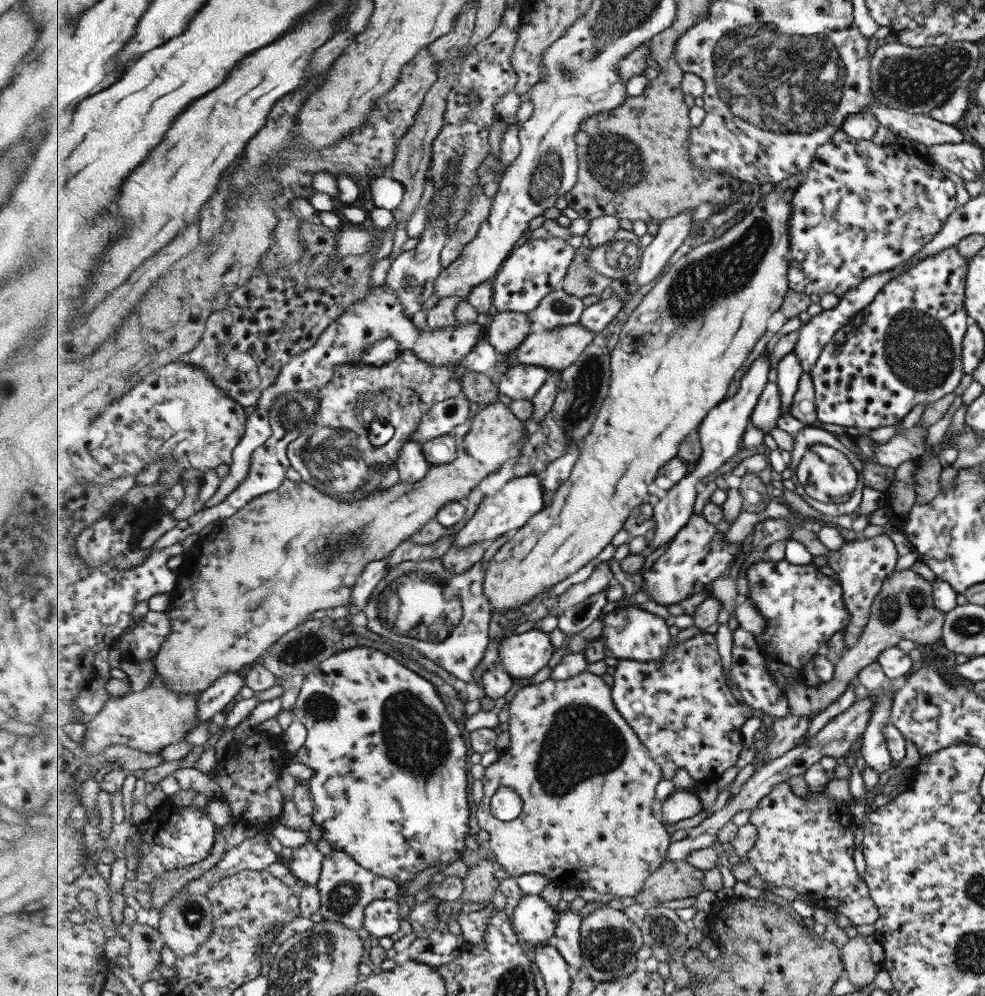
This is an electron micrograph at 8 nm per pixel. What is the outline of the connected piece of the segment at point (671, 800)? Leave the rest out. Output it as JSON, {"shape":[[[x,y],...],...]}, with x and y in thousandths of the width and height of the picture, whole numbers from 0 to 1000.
{"shape":[[[687,793],[673,807],[673,824],[676,828],[688,827],[698,821],[709,819],[715,812],[711,801],[698,793]]]}

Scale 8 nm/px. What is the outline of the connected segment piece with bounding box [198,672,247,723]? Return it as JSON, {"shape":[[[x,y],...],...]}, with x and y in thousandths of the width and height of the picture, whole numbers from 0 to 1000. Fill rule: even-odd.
{"shape":[[[234,675],[225,679],[203,700],[201,708],[201,721],[203,725],[209,726],[212,723],[222,722],[223,715],[229,714],[238,705],[238,701],[246,695],[250,689],[250,683],[243,675]]]}

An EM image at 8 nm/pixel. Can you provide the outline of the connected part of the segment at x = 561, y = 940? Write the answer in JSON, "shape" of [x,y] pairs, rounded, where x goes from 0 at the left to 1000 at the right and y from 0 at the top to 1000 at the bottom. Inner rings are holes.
{"shape":[[[573,913],[568,920],[568,931],[564,934],[564,941],[559,946],[560,949],[571,956],[576,966],[587,972],[589,976],[594,975],[593,951],[591,951],[594,920],[591,915]]]}

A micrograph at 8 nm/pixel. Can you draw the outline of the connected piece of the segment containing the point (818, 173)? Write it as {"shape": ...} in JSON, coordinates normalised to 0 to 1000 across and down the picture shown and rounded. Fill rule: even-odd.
{"shape":[[[856,131],[849,133],[844,139],[843,144],[831,148],[827,164],[824,165],[822,172],[805,195],[805,205],[807,206],[807,215],[804,216],[804,259],[803,259],[803,290],[814,295],[836,296],[838,293],[846,293],[851,299],[859,296],[859,293],[865,289],[871,289],[877,281],[884,280],[885,277],[891,277],[895,273],[905,272],[916,262],[928,257],[946,238],[954,232],[958,222],[971,211],[973,203],[971,202],[971,187],[958,173],[950,171],[948,167],[926,159],[919,151],[914,151],[912,147],[889,147],[883,141],[869,141],[861,137]]]}

